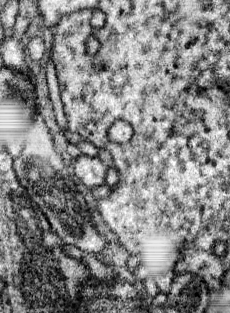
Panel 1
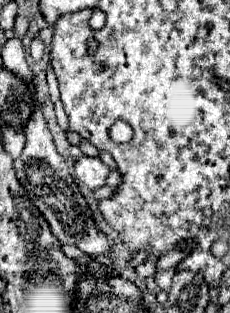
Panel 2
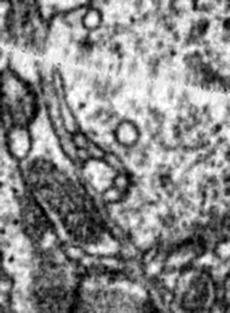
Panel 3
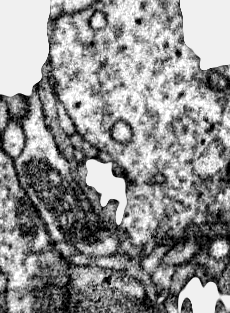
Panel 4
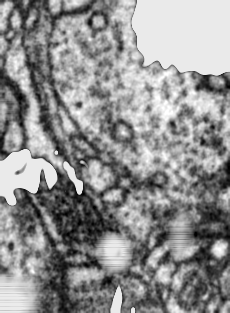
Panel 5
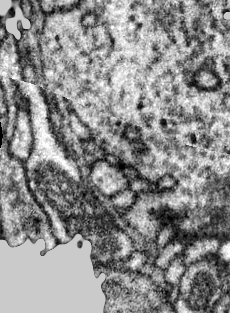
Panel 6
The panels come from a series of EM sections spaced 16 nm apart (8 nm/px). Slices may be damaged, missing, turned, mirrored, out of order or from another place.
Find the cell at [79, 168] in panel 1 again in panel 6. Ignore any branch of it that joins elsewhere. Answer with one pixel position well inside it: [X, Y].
[109, 179]

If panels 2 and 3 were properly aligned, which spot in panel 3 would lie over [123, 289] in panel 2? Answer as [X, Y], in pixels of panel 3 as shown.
[129, 290]

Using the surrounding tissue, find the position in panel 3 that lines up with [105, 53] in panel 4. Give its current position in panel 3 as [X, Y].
[99, 53]

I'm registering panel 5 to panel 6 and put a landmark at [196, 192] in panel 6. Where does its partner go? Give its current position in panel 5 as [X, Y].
[187, 190]

